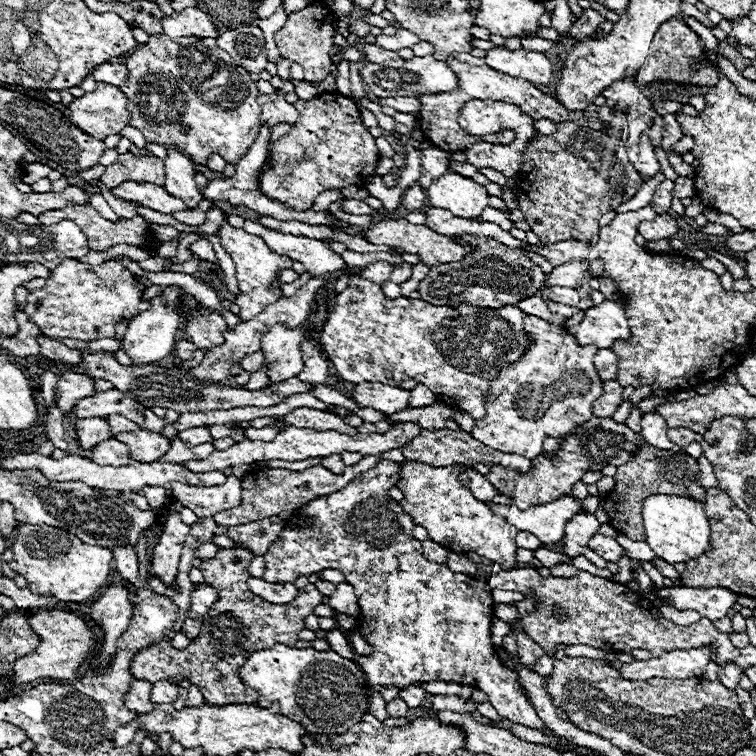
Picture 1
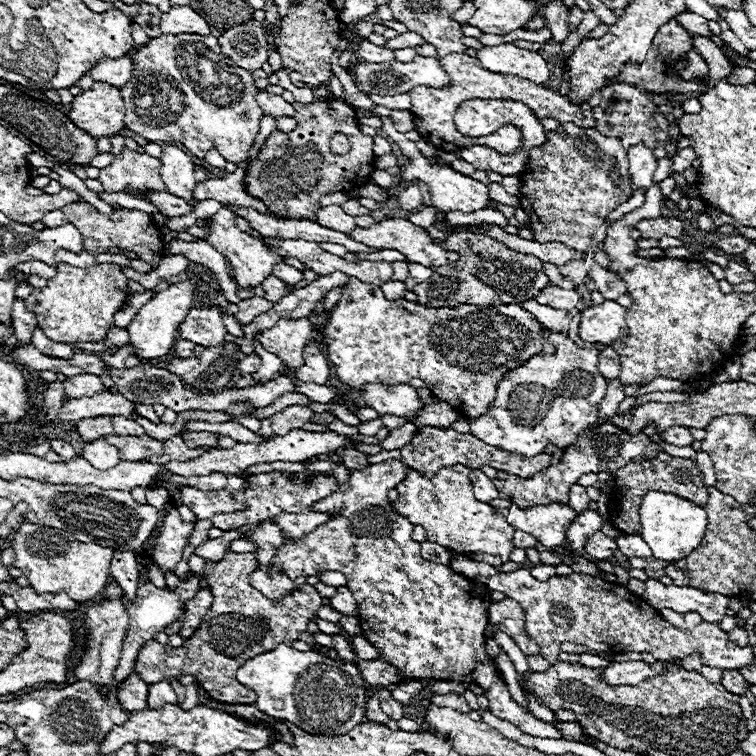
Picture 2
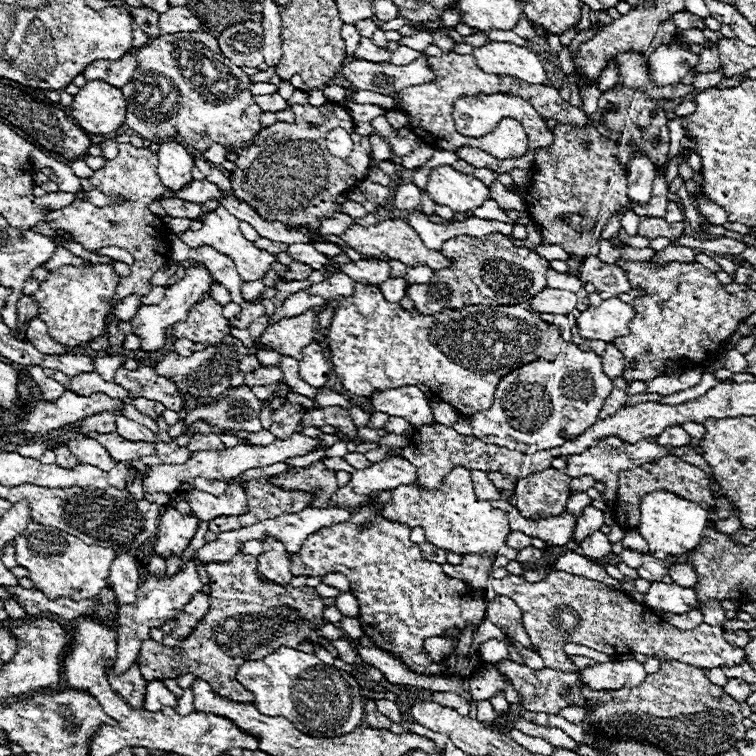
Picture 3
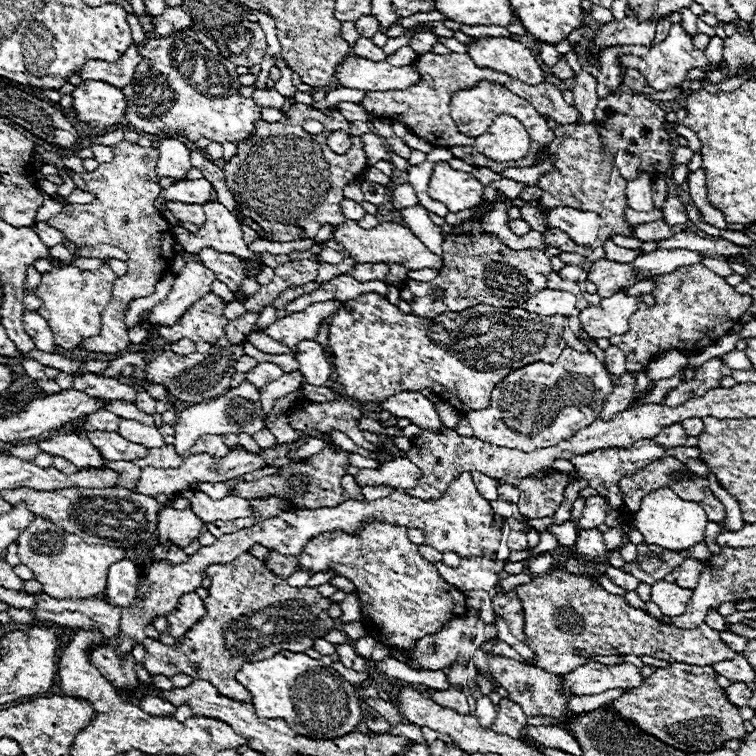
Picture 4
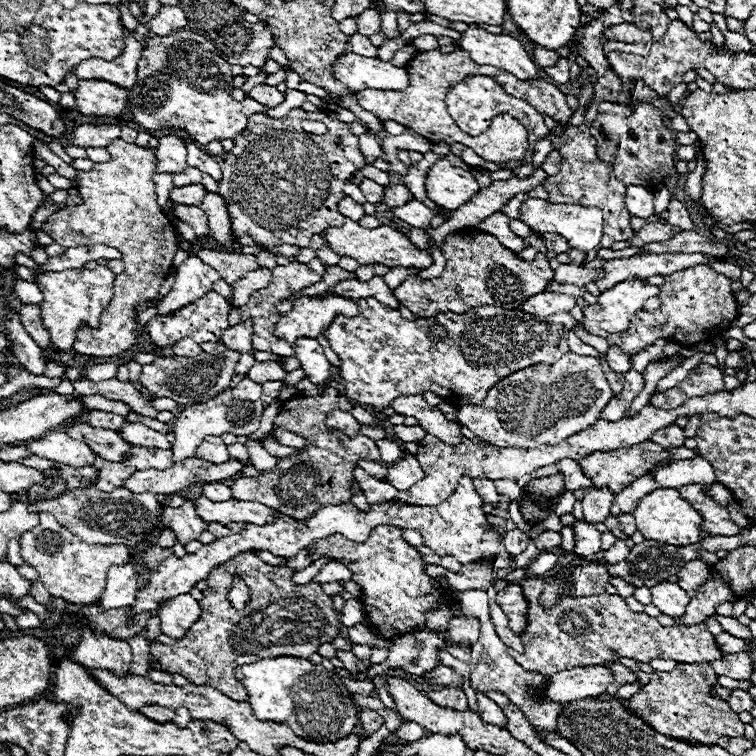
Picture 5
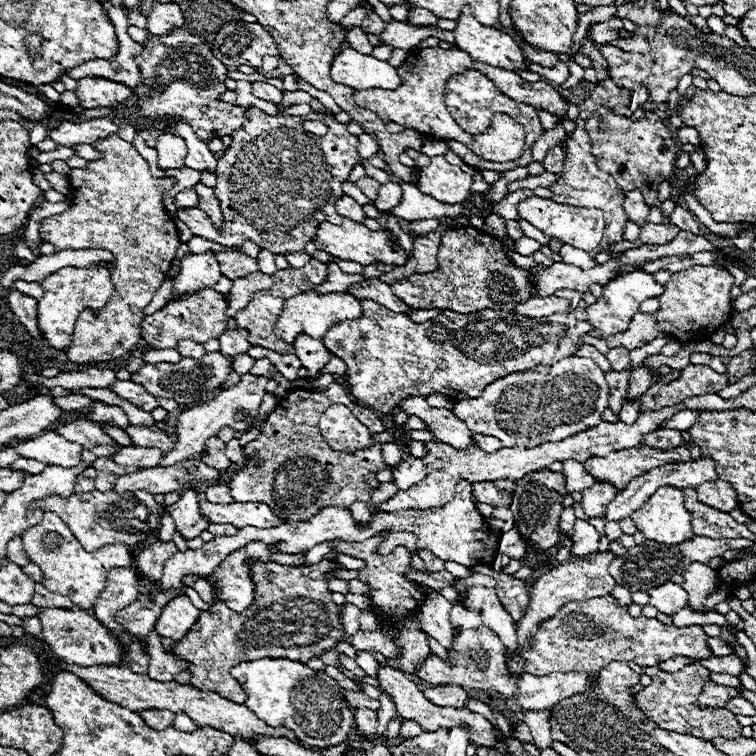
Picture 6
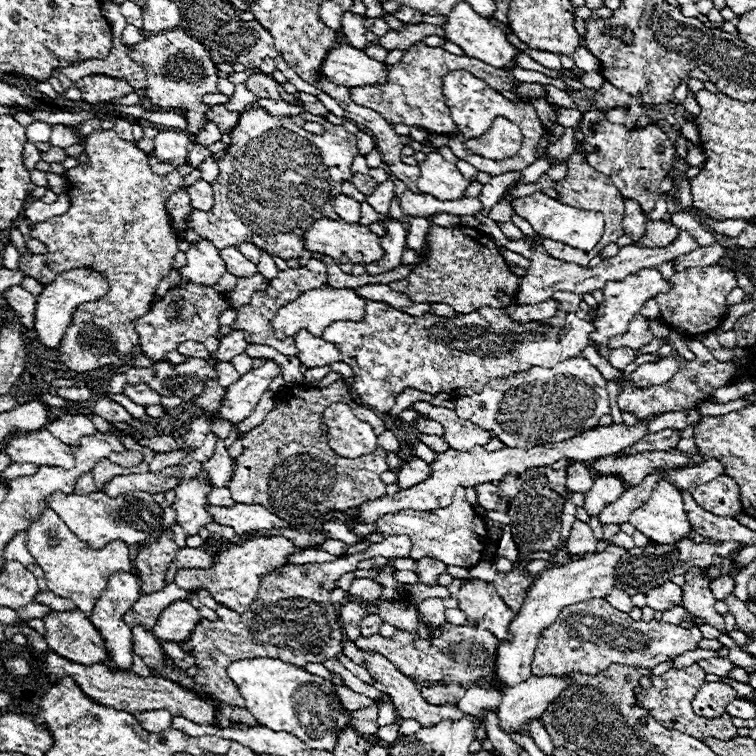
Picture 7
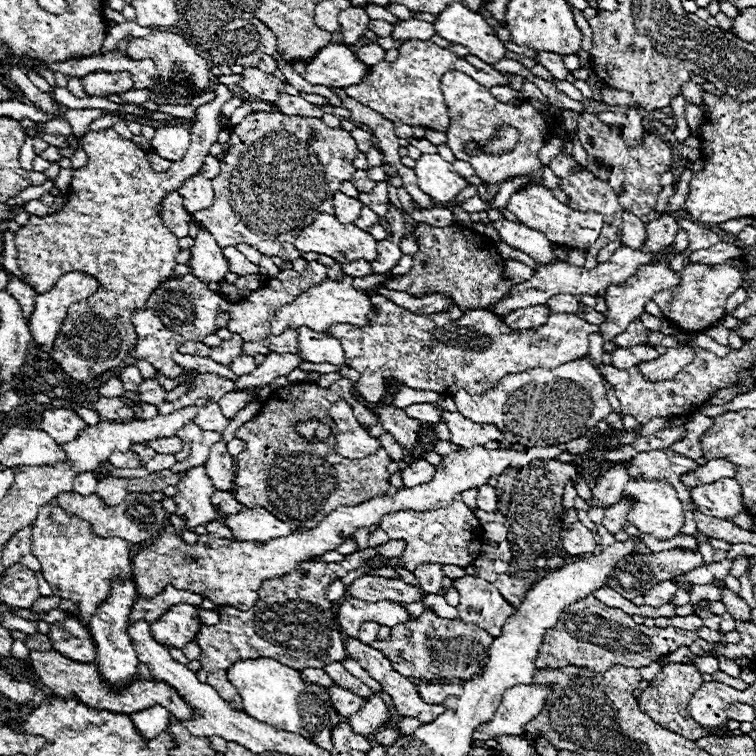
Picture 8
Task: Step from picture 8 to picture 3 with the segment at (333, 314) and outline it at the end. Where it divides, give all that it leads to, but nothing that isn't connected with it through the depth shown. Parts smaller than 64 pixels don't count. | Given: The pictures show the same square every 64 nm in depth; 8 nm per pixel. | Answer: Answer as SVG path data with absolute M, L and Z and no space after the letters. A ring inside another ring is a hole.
M312 308L304 312L304 316L282 318L280 322L264 330L260 340L266 346L272 346L274 352L278 352L280 356L290 356L294 360L300 360L302 358L300 350L314 340L314 316L316 314L318 314L318 308Z

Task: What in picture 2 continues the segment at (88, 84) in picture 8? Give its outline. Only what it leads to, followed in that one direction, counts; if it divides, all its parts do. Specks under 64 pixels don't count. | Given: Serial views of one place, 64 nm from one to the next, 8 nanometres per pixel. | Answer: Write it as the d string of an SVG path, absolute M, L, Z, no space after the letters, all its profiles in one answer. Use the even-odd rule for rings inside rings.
M96 82L90 90L74 98L68 118L94 138L116 136L124 128L124 100L120 88Z

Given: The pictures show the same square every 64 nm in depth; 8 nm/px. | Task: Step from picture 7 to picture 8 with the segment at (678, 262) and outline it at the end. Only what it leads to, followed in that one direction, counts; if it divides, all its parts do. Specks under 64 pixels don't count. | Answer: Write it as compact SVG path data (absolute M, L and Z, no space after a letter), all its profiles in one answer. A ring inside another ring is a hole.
M718 242L710 248L702 248L702 250L696 250L688 256L688 262L690 264L708 264L708 266L714 266L714 264L724 264L726 260L730 258L736 258L738 254L742 254L740 248L736 248L734 244L726 244L726 242Z

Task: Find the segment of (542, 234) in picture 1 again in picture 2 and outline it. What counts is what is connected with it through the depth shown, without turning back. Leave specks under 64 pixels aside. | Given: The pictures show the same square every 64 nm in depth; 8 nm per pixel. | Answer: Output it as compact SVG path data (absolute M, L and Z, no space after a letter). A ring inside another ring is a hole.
M572 122L560 124L556 132L546 134L546 142L542 146L534 146L528 150L528 170L522 172L520 184L520 206L528 216L530 230L534 232L536 242L564 242L574 250L588 252L594 242L594 232L602 226L604 218L626 202L632 196L632 182L628 170L626 150L618 138L610 138L600 134L594 128L580 128Z

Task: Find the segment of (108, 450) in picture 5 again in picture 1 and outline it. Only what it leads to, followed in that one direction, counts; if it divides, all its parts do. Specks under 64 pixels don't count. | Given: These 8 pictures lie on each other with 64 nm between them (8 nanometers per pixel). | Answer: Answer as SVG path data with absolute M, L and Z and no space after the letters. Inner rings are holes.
M136 430L136 432L124 432L120 436L116 436L118 440L124 440L124 444L130 446L130 456L132 460L138 462L158 462L158 458L164 456L164 452L168 452L168 448L172 446L172 440L150 432L150 430Z

